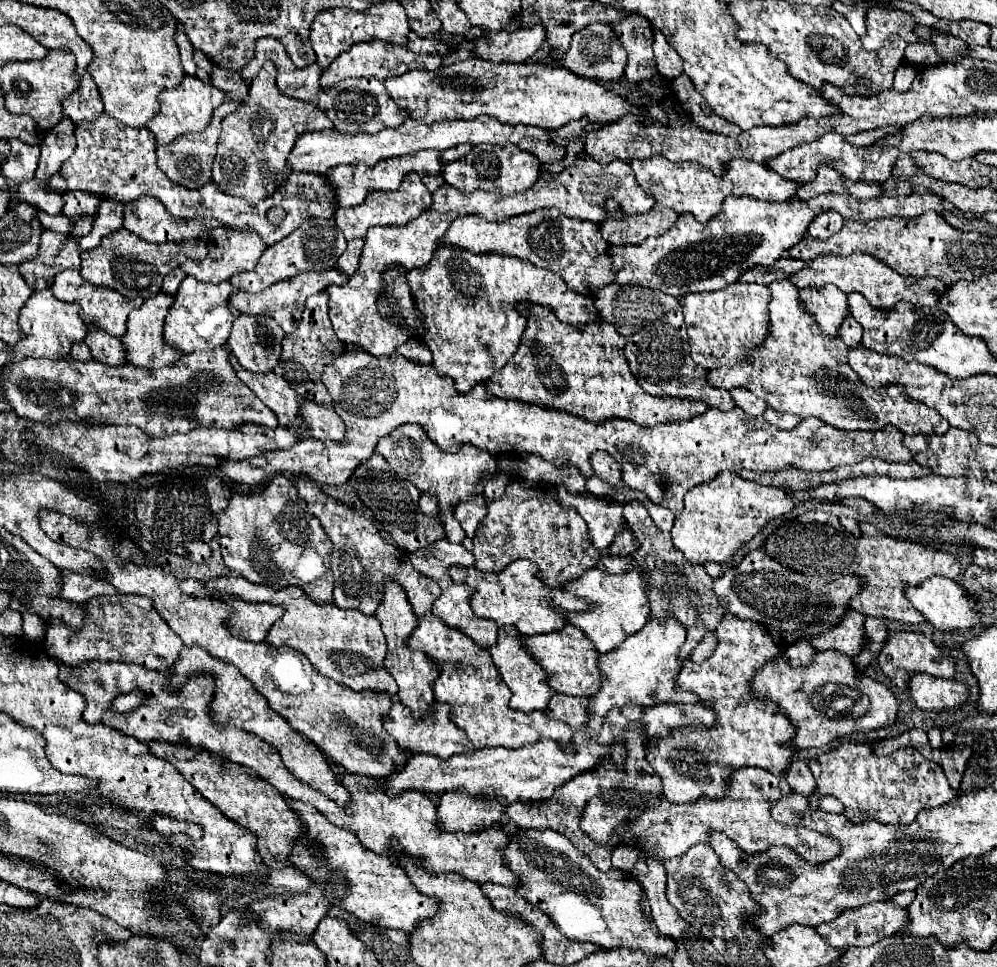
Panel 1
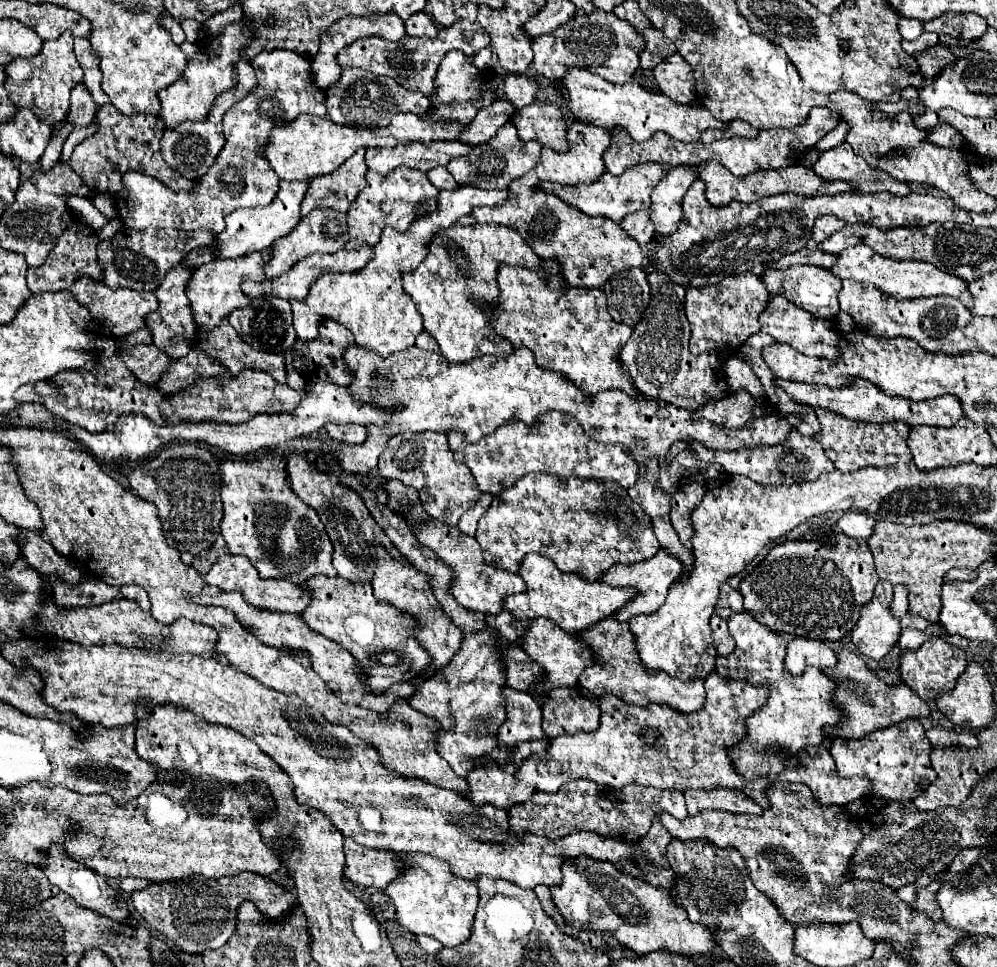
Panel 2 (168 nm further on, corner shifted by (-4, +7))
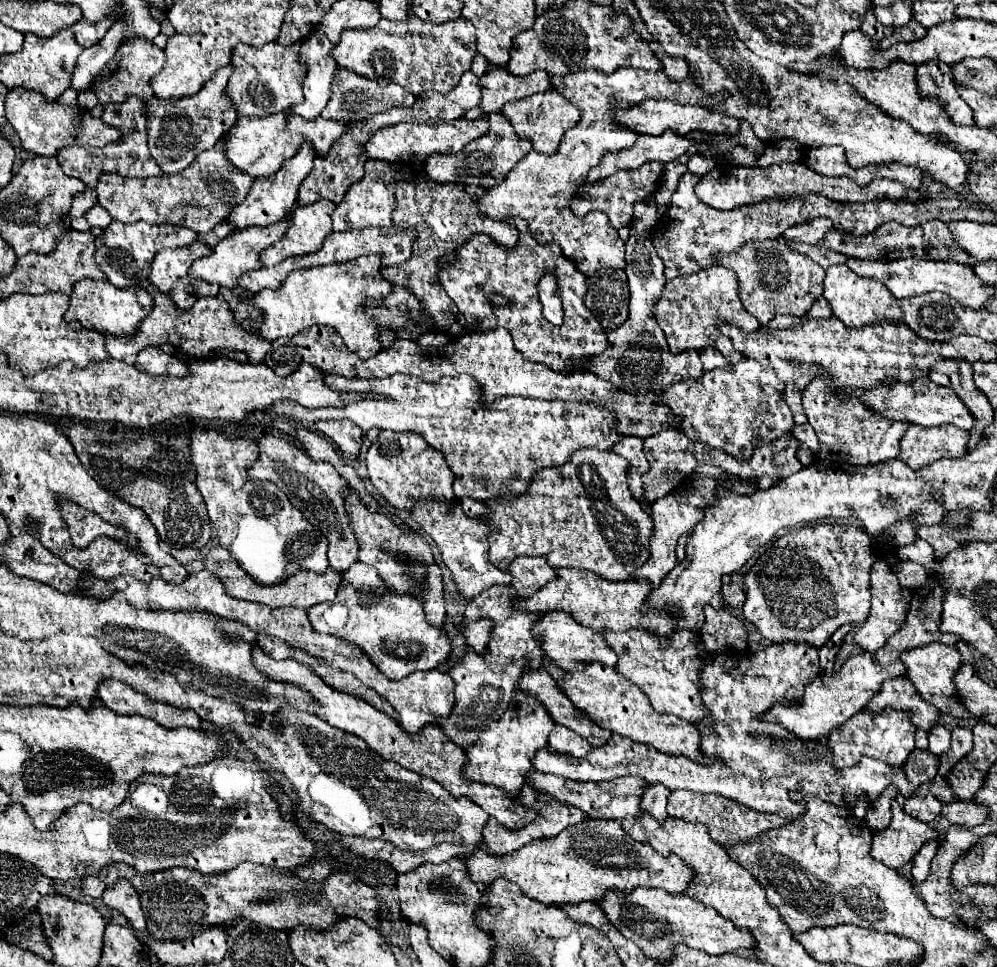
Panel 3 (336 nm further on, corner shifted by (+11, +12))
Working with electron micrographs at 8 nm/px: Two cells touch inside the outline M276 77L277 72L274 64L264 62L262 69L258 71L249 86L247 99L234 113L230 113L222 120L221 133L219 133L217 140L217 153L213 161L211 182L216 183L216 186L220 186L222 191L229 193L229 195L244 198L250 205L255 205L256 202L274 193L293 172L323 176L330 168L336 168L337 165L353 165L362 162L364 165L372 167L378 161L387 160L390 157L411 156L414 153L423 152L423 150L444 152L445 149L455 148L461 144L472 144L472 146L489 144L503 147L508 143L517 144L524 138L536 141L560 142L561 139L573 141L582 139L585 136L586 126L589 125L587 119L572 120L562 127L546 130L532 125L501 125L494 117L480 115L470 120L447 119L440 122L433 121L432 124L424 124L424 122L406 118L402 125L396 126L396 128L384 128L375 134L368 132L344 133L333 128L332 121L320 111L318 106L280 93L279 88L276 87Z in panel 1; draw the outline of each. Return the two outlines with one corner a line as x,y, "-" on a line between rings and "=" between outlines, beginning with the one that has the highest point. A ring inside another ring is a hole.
264,62
249,86
247,99
240,107
224,117
217,140
211,182
229,195
244,198
255,205
279,189
293,173
288,156
298,137
306,133
333,129
333,123
318,106
280,93
276,87
276,67
=
480,115
475,119
436,121
432,124
414,121
406,118
402,125
396,128
384,128
378,133
344,133
336,129
326,129
323,131
306,133
298,137
296,145
292,148
292,153
288,156
289,168
293,172
325,175
330,168
337,165
353,165
362,162
368,167
376,165
378,161
387,160
390,157
411,156
423,150
433,150
444,152
445,149
455,148
461,144
489,144
503,147
508,143
517,144
521,139
533,139
536,141
560,142
562,139
569,141
582,139
585,136
586,126
589,125
587,119
572,120
567,125
556,129
537,128
532,125
518,124
501,125
494,117

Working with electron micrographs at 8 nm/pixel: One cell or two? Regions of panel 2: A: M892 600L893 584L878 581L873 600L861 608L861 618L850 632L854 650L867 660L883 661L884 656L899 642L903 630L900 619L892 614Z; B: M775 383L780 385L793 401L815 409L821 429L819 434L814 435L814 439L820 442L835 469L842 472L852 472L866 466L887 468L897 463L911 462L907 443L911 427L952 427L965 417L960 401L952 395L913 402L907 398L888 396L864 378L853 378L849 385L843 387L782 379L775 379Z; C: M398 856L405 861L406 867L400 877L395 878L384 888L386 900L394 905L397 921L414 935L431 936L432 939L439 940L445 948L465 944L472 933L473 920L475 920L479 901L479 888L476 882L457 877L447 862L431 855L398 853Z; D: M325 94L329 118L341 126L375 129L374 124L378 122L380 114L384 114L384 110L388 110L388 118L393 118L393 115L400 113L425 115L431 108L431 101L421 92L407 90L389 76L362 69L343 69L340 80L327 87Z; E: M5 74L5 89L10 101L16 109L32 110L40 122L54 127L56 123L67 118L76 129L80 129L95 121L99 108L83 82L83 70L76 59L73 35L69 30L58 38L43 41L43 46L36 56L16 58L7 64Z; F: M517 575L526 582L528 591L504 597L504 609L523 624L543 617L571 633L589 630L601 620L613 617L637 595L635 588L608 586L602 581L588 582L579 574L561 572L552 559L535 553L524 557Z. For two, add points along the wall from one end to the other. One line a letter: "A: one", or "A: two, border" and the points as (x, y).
A: one
B: two, border (815, 409), (819, 406), (849, 419), (868, 422), (903, 421), (910, 427)
C: one
D: one
E: two, border (82, 81), (71, 90), (70, 107), (67, 117)
F: one

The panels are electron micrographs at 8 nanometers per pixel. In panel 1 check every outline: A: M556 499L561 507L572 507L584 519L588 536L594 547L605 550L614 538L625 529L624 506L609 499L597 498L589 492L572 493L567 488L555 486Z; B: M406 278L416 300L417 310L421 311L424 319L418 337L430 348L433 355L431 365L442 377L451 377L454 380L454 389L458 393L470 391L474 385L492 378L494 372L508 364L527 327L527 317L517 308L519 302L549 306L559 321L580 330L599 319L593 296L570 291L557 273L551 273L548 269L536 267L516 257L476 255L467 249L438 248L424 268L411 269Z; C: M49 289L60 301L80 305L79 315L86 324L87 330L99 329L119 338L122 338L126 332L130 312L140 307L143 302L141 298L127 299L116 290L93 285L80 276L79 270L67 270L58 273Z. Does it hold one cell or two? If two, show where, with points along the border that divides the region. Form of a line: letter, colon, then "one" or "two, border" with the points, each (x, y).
A: one
B: one
C: one

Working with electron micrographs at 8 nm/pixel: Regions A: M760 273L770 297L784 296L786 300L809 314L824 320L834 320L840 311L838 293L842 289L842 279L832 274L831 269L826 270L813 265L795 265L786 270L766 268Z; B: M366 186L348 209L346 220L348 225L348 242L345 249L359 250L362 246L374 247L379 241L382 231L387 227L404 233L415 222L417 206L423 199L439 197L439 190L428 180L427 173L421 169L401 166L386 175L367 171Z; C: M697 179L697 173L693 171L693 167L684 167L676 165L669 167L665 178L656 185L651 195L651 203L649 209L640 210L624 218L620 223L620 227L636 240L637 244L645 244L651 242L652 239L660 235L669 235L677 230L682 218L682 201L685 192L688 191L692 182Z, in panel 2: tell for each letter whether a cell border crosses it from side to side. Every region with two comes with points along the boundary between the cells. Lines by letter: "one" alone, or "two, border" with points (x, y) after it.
A: one
B: one
C: two, border (649, 208), (648, 216), (653, 226), (654, 237)

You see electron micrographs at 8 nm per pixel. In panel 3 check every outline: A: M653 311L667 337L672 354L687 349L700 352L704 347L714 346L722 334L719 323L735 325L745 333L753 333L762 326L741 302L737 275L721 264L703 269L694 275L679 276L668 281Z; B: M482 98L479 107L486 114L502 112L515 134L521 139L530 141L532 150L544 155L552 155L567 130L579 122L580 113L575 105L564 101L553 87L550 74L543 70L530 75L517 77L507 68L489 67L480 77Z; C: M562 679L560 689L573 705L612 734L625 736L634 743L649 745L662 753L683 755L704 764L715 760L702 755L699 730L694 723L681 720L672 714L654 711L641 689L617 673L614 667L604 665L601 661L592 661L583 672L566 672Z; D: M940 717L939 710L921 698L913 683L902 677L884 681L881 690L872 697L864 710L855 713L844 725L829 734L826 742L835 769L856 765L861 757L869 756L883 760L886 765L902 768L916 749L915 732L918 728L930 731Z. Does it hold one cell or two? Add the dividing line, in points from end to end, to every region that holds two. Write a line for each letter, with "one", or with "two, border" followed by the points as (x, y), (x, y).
A: one
B: two, border (553, 88), (510, 100), (501, 109), (502, 111)
C: one
D: two, border (863, 711), (875, 713), (891, 706), (897, 710), (905, 711), (917, 728)

